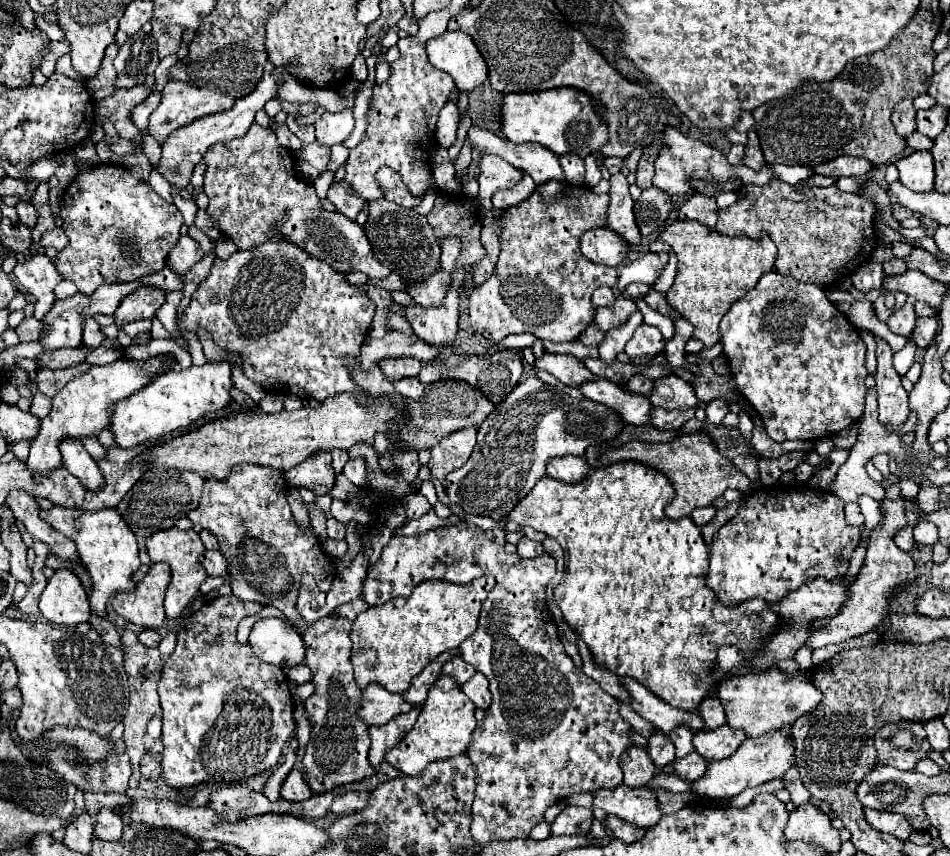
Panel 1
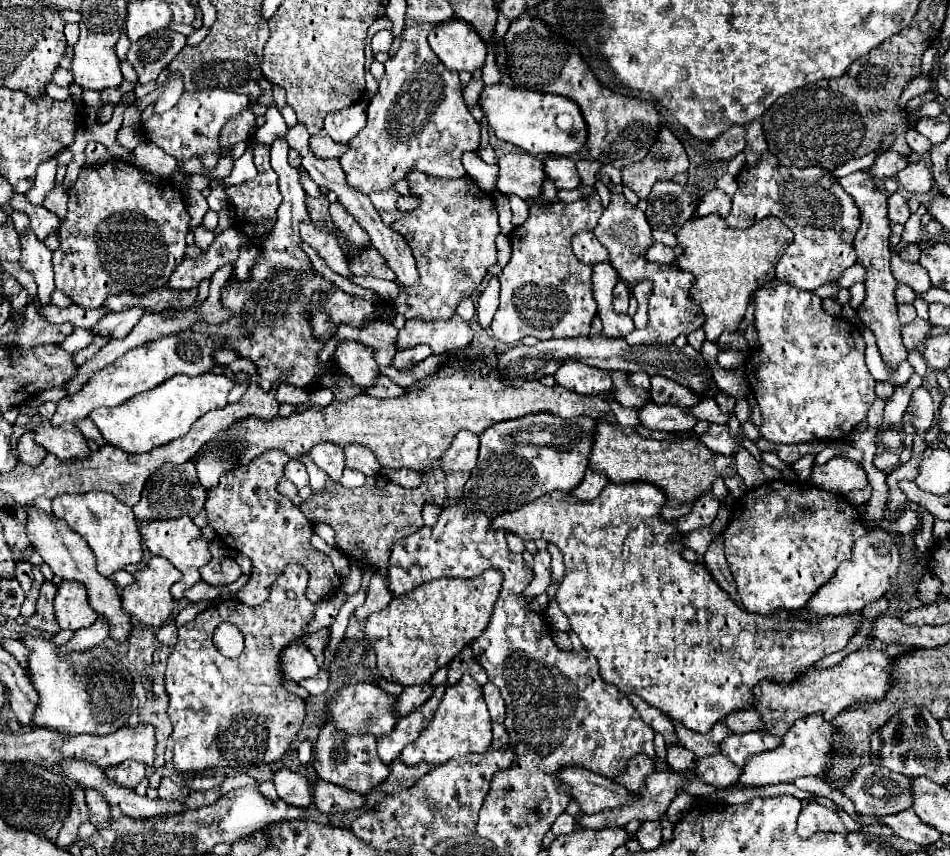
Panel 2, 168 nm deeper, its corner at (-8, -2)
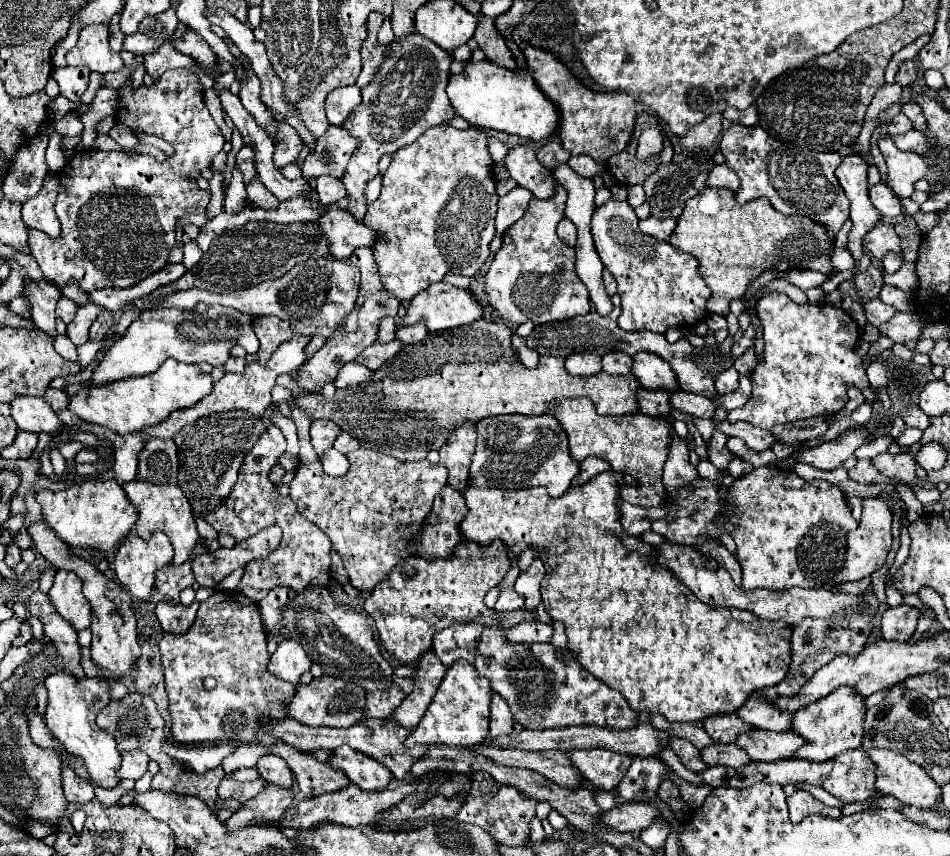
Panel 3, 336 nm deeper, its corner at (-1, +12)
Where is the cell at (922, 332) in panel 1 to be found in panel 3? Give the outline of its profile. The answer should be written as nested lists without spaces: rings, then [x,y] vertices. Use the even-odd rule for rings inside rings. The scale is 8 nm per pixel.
[[[879,298],[873,300],[873,304],[865,304],[865,314],[867,314],[867,322],[873,326],[885,324],[887,320],[891,320],[895,316],[897,310],[893,310],[891,306],[883,304]]]

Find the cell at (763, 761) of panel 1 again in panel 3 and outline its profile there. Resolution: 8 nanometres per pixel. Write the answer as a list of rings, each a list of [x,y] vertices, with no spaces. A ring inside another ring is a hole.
[[[845,686],[837,688],[835,692],[827,694],[825,698],[809,706],[799,708],[793,714],[793,732],[797,732],[805,740],[805,744],[799,748],[799,752],[795,752],[795,758],[825,762],[849,748],[859,748],[863,736],[863,718],[865,718],[863,698]]]

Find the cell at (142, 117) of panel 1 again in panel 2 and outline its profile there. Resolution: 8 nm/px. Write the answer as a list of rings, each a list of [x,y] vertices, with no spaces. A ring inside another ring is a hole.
[[[166,70],[166,84],[164,84],[164,90],[162,90],[160,98],[156,100],[156,112],[162,114],[162,112],[170,110],[172,106],[176,106],[180,94],[182,94],[182,78],[180,78],[180,74],[174,74],[174,72]]]

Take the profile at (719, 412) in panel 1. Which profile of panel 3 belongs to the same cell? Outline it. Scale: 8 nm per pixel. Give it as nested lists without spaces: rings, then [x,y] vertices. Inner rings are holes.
[[[731,366],[725,372],[721,372],[721,376],[717,376],[715,380],[715,390],[717,394],[729,394],[737,390],[737,380],[739,380],[739,372]]]

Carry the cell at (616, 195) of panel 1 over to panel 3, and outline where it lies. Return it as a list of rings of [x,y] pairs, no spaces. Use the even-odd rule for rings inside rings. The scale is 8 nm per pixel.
[[[609,198],[603,206],[597,206],[591,220],[591,234],[595,240],[595,248],[599,252],[599,258],[619,284],[617,294],[621,296],[621,308],[623,308],[617,320],[619,326],[623,330],[651,330],[659,334],[663,334],[667,328],[679,328],[679,326],[691,328],[693,324],[697,324],[699,320],[707,316],[705,302],[711,296],[707,284],[697,274],[697,260],[677,248],[671,250],[667,242],[659,242],[641,234],[641,230],[637,228],[637,222],[639,218],[633,206],[627,200],[615,200],[615,198]]]

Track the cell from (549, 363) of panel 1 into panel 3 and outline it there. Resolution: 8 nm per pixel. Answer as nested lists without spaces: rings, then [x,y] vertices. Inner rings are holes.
[[[571,354],[565,358],[565,368],[573,376],[589,376],[601,372],[601,358],[593,354]]]

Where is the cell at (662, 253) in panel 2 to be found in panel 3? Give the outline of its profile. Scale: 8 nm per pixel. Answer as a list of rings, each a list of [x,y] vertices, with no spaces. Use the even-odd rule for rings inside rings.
[[[649,216],[645,220],[639,220],[639,230],[647,236],[653,236],[657,240],[669,240],[669,236],[673,234],[675,230],[675,218],[669,218],[669,220],[661,220],[661,218],[655,218],[655,216]]]

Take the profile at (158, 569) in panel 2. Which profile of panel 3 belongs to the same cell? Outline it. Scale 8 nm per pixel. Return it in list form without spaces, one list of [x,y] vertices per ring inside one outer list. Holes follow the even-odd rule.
[[[129,536],[121,548],[115,554],[113,566],[115,566],[115,576],[119,584],[135,598],[139,600],[149,600],[151,594],[155,592],[155,572],[167,564],[171,564],[173,558],[173,546],[169,544],[167,536],[153,536],[153,540],[141,540],[139,536]]]

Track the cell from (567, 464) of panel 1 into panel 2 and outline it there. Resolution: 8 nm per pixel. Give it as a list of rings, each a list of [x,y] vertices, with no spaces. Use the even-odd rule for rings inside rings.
[[[586,470],[586,476],[584,476],[584,480],[580,482],[580,486],[572,492],[578,500],[582,500],[582,502],[590,502],[590,500],[594,500],[600,492],[602,492],[602,488],[608,484],[608,478],[606,478],[606,474],[600,474],[600,472],[594,472],[594,470]]]

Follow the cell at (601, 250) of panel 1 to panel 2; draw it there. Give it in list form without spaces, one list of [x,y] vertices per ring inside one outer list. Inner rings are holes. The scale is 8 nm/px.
[[[582,230],[572,238],[572,252],[576,254],[576,258],[584,264],[592,262],[608,262],[608,252],[604,250],[604,246],[596,240],[596,236],[590,230]]]

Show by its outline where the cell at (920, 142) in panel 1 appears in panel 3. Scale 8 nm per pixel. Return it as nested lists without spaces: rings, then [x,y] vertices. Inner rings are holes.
[[[905,114],[893,116],[893,120],[891,120],[889,126],[887,126],[887,132],[889,132],[891,136],[895,136],[895,134],[905,134],[905,132],[909,132],[909,130],[913,130],[913,124],[911,124],[911,120],[909,120]]]

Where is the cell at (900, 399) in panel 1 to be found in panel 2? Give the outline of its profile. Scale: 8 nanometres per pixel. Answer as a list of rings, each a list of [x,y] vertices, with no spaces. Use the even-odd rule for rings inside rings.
[[[862,170],[854,172],[850,176],[844,176],[838,182],[844,188],[844,192],[848,192],[854,198],[856,206],[860,208],[860,220],[862,220],[862,226],[860,226],[856,238],[854,238],[854,248],[856,248],[856,256],[858,256],[856,262],[866,268],[866,280],[864,280],[866,298],[858,306],[858,316],[872,330],[882,358],[892,368],[896,368],[902,360],[906,360],[908,352],[902,344],[900,322],[898,322],[898,316],[896,316],[894,290],[896,290],[898,282],[892,278],[892,272],[890,272],[890,242],[888,242],[888,238],[890,238],[890,220],[886,216],[886,198],[888,196],[884,192],[878,192],[872,174],[862,172]]]

